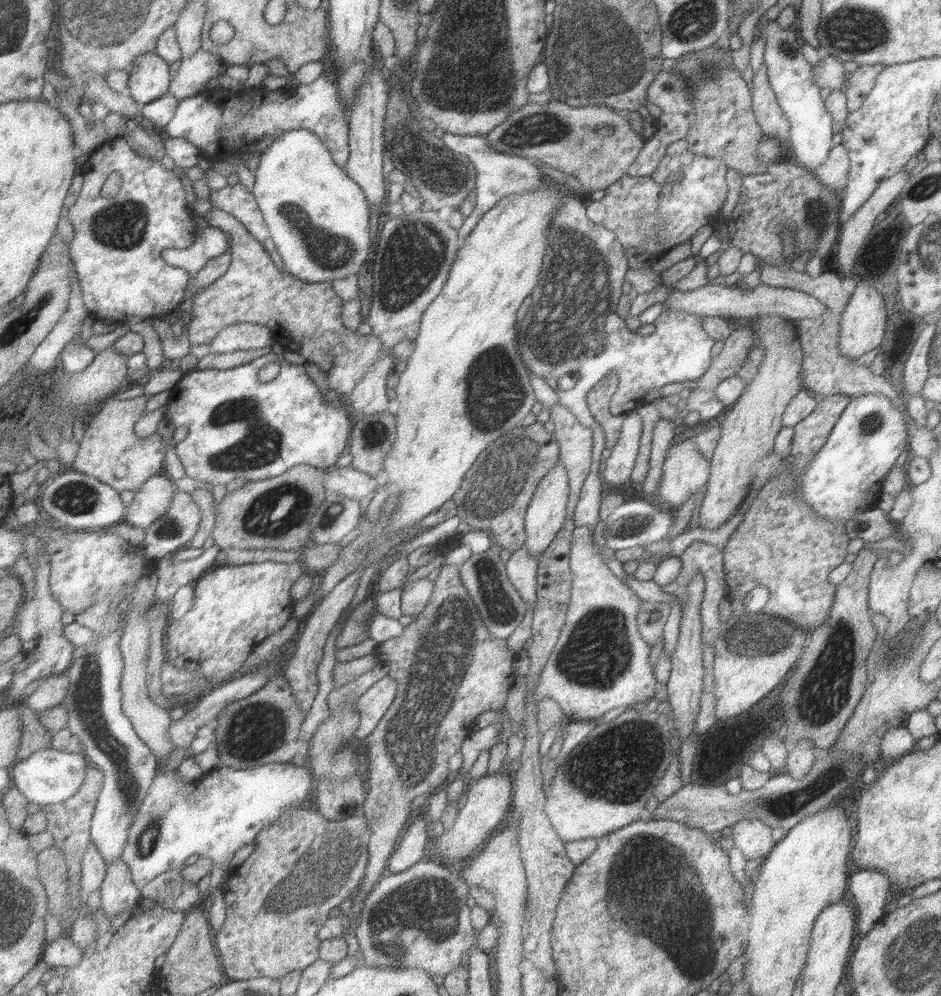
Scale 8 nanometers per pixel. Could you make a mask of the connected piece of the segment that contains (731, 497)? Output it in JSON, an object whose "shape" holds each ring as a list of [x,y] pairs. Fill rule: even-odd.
{"shape":[[[763,316],[757,318],[757,342],[765,352],[757,376],[749,384],[745,384],[739,400],[727,408],[725,420],[719,424],[721,436],[713,450],[711,474],[705,484],[705,496],[699,506],[699,528],[717,530],[725,522],[729,522],[739,504],[749,496],[753,466],[757,460],[765,458],[773,446],[779,430],[783,428],[783,414],[793,396],[803,390],[803,354],[797,340],[797,332],[791,320],[783,320],[779,316]]]}

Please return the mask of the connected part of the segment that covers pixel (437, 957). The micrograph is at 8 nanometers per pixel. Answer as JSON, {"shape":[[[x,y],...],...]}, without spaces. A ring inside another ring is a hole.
{"shape":[[[435,860],[419,862],[417,866],[383,878],[369,894],[363,908],[363,922],[357,928],[361,942],[361,958],[367,968],[423,968],[431,976],[447,978],[453,970],[461,968],[463,954],[471,952],[477,942],[473,926],[473,906],[469,906],[471,886],[449,866],[441,866]]]}

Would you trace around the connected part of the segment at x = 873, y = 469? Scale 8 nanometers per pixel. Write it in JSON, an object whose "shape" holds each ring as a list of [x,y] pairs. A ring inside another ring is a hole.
{"shape":[[[879,394],[851,398],[835,422],[827,442],[805,468],[799,482],[799,498],[811,506],[819,518],[829,522],[853,520],[855,514],[875,508],[881,492],[881,482],[895,460],[909,444],[909,430],[903,412]]]}

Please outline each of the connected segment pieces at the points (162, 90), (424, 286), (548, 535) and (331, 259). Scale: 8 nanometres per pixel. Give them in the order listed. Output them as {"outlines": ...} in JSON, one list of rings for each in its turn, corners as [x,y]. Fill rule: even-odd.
{"outlines":[[[[157,52],[135,58],[133,66],[127,68],[127,72],[131,74],[131,102],[137,102],[141,106],[157,102],[159,98],[169,94],[175,80],[173,72],[169,70],[169,62]]],[[[411,206],[407,214],[389,218],[383,226],[379,248],[373,260],[373,302],[367,322],[373,326],[373,336],[381,338],[385,350],[395,350],[401,342],[419,340],[425,312],[433,306],[457,258],[461,230],[455,230],[447,220],[441,220],[433,208]],[[389,270],[389,274],[387,274]],[[419,278],[419,290],[417,290]]],[[[559,460],[555,464],[555,468],[543,478],[543,482],[539,484],[533,502],[529,506],[529,514],[527,514],[527,532],[529,532],[529,540],[527,546],[531,550],[531,554],[535,558],[541,560],[541,556],[549,550],[549,546],[553,544],[553,540],[557,538],[557,534],[563,530],[563,526],[569,520],[569,502],[571,502],[571,482],[569,482],[569,468],[565,466],[563,460]]],[[[289,130],[277,138],[267,152],[261,154],[261,164],[255,174],[257,184],[253,194],[261,204],[267,224],[271,226],[273,240],[283,254],[287,272],[309,284],[343,280],[361,272],[363,264],[373,252],[375,242],[371,236],[371,202],[367,192],[353,180],[353,176],[337,164],[333,152],[327,148],[319,134]]]]}

